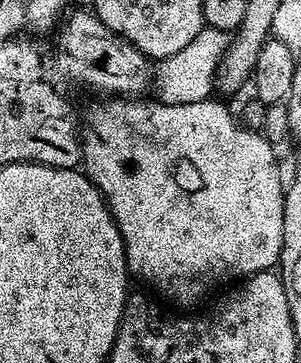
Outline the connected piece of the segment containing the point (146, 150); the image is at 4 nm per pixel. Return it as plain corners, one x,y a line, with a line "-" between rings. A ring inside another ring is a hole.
116,94
105,104
96,104
88,112
88,121
82,124
82,139
80,141
80,155
82,157
82,171
96,189
104,195
108,208
116,219
118,230
124,239
124,257
128,263
129,273
140,280
145,280
156,292
161,292
172,304
181,304
181,309
188,310
192,303
203,292
211,290
215,284
223,280
247,278
275,269
280,263
282,250
282,230
284,229
284,193
285,181
280,181
280,168
276,165
276,152
266,137
260,136
259,131
245,128
239,119
232,117
232,112
224,104
219,104
216,98
209,98
202,102
186,102
185,104
162,104
159,99
125,98

